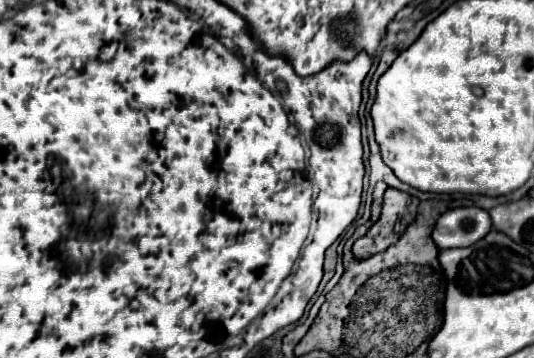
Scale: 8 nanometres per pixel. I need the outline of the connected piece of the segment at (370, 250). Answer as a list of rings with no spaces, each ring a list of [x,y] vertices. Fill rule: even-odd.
[[[388,187],[384,193],[380,219],[352,247],[356,259],[366,259],[394,245],[400,239],[400,235],[406,231],[406,227],[416,219],[418,203],[420,201],[416,197]]]

